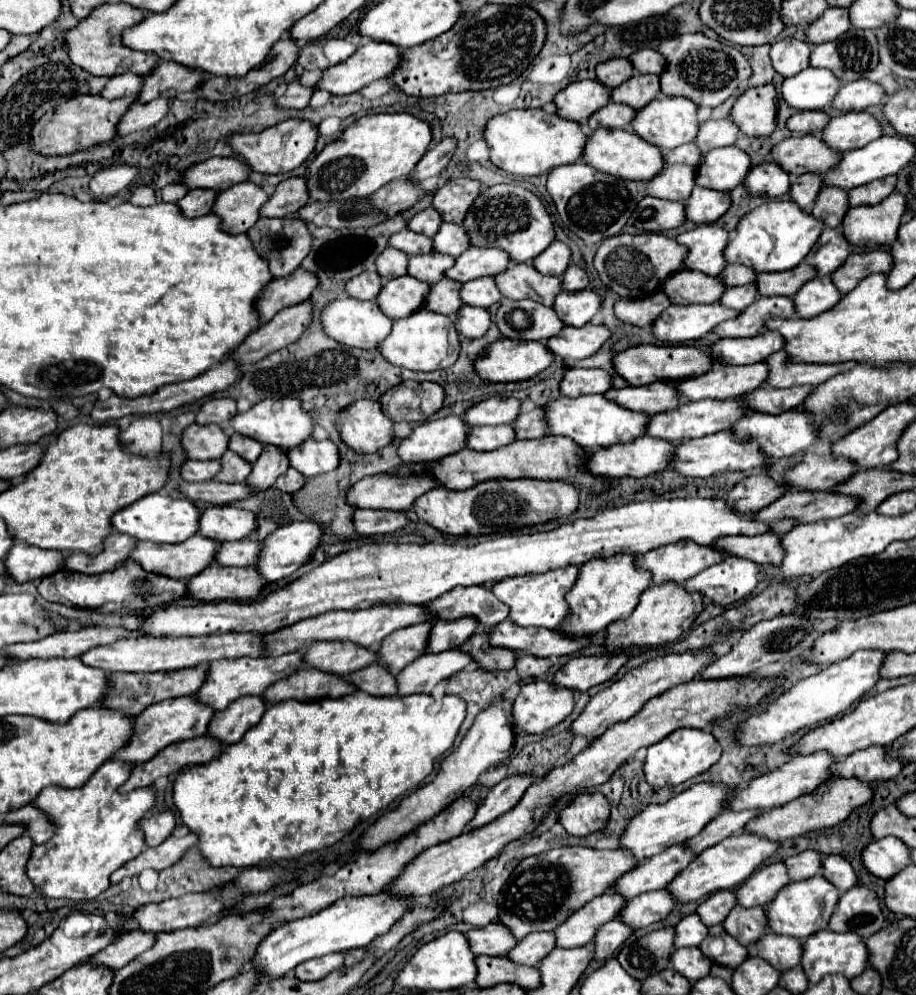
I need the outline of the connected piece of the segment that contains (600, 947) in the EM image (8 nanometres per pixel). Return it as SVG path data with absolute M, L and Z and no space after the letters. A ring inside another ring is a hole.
M613 919L609 923L605 923L597 935L593 937L593 945L595 945L595 961L605 961L609 959L621 945L623 941L633 933L633 929L625 923L621 923L619 919Z

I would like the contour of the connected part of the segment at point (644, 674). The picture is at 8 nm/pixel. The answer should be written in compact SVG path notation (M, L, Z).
M703 649L701 655L693 655L691 651L687 653L677 653L677 655L665 655L665 657L657 657L657 659L651 659L635 669L631 669L623 679L615 681L611 687L603 689L601 693L597 693L585 707L585 711L573 721L569 733L573 735L583 735L587 737L587 741L595 741L597 737L601 737L611 725L619 723L619 721L627 721L631 719L635 713L639 713L643 709L643 705L665 693L667 689L675 687L675 685L681 685L681 683L687 683L691 681L701 667L709 665L711 661L715 659L713 651L711 649Z

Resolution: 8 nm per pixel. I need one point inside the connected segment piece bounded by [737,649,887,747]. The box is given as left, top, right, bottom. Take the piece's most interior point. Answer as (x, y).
(823, 696)

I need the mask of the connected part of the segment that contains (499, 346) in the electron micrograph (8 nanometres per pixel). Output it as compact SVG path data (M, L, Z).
M499 339L485 351L485 357L477 357L477 375L491 383L509 383L509 381L525 381L533 375L541 373L551 365L553 355L545 349L543 343L537 341L513 341L513 339Z

